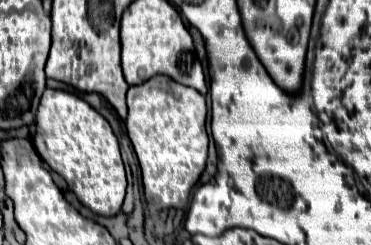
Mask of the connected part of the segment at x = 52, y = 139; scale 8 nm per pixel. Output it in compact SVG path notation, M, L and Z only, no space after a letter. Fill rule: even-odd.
M46 89L36 113L34 147L38 155L56 171L78 201L96 215L112 217L120 211L126 193L126 171L118 149L118 139L110 123L74 93Z

